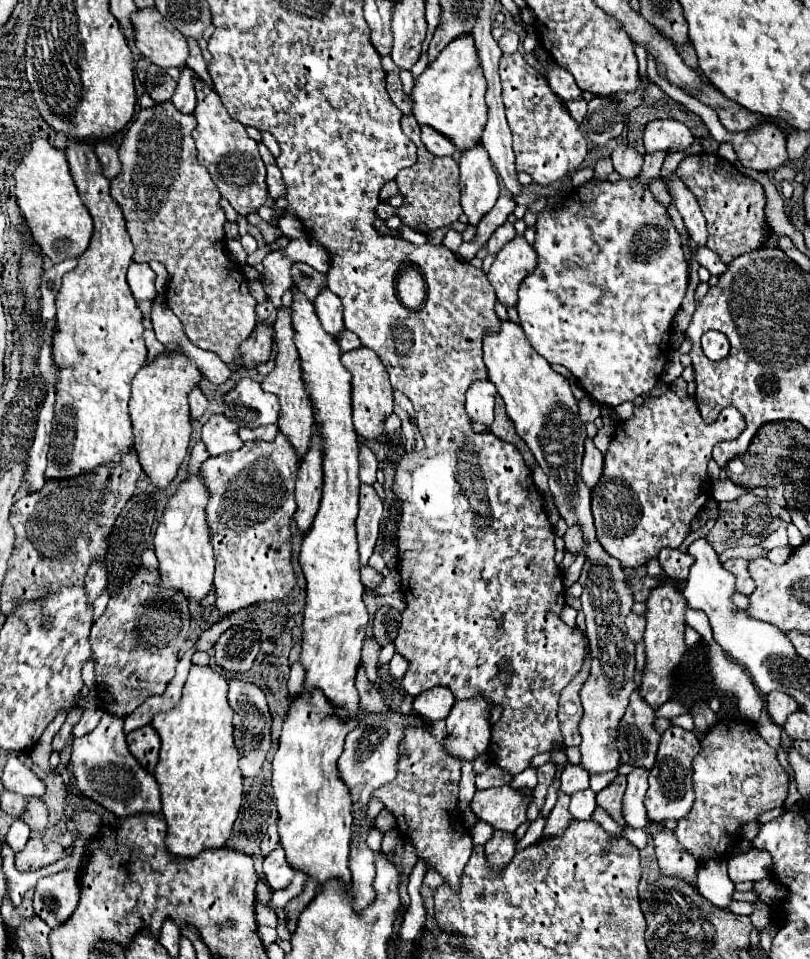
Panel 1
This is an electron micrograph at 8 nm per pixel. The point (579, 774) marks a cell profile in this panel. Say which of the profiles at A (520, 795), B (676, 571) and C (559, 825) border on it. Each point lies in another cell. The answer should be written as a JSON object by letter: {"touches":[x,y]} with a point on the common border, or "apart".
{"A":"apart","B":"apart","C":{"touches":[565,792]}}

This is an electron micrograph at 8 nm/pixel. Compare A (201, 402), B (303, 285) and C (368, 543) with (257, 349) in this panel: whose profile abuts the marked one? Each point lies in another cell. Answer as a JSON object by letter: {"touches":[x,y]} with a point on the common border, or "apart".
{"A":"apart","B":"apart","C":"apart"}

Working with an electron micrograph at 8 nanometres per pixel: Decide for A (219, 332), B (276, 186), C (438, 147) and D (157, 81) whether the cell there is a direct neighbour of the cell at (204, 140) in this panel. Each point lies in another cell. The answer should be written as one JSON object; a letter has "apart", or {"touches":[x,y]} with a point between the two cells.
{"A":{"touches":[197,157]},"B":{"touches":[264,167]},"C":"apart","D":"apart"}

